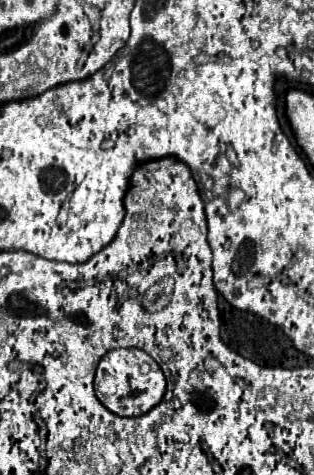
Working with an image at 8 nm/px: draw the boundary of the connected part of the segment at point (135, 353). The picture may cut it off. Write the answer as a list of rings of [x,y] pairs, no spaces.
[[[139,348],[109,350],[95,374],[95,394],[99,402],[117,416],[141,416],[157,406],[165,394],[165,376],[159,364]]]

